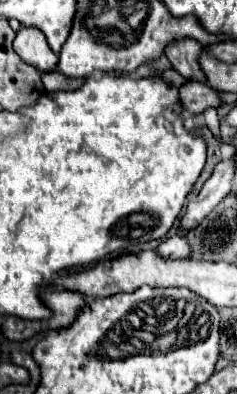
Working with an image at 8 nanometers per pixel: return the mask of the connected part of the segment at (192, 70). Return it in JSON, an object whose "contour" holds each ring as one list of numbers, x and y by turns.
{"contour":[[178,39,174,43,168,43,164,49,164,55,172,63,172,67,186,79,204,81,204,73,198,65,198,57,202,53,202,45,194,39]]}

